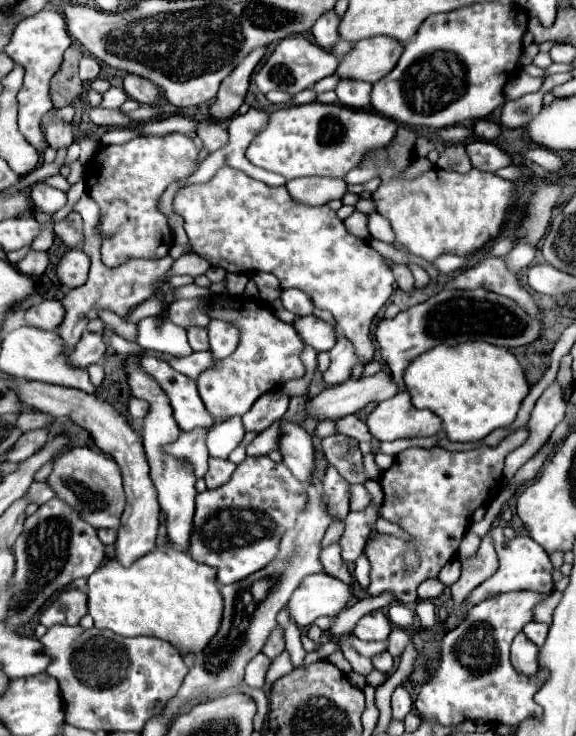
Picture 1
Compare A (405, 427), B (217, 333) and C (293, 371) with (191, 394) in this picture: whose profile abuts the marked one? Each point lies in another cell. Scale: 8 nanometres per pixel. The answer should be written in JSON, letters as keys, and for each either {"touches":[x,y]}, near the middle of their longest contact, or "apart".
{"A":"apart","B":"apart","C":{"touches":[203,403]}}

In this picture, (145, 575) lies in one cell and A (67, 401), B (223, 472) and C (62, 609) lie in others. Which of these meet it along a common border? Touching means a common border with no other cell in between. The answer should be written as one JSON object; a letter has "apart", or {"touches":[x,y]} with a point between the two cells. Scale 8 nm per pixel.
{"A":{"touches":[135,560]},"B":"apart","C":{"touches":[87,602]}}

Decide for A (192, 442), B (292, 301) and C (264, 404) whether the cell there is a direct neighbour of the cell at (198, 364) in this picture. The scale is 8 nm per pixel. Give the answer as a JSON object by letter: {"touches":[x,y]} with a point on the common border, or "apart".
{"A":"apart","B":"apart","C":"apart"}

